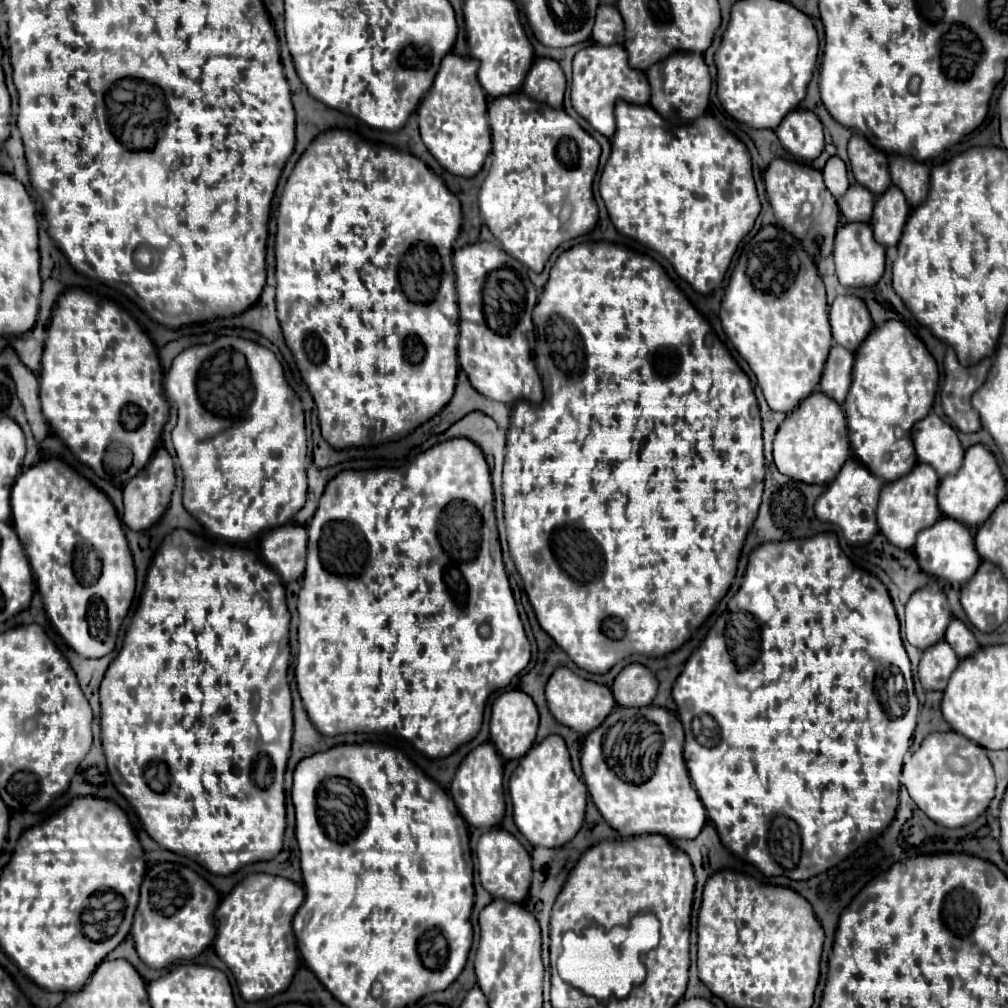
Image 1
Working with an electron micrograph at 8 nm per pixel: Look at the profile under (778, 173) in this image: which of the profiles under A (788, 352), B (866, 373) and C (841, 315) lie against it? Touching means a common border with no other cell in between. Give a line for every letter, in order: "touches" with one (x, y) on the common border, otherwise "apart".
A: touches (798, 239)
B: apart
C: apart

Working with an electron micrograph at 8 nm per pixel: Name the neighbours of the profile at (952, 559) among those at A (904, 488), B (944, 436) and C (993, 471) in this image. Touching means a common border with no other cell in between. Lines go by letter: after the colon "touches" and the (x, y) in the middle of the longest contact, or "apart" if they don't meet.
A: touches (922, 530)
B: apart
C: touches (958, 521)

